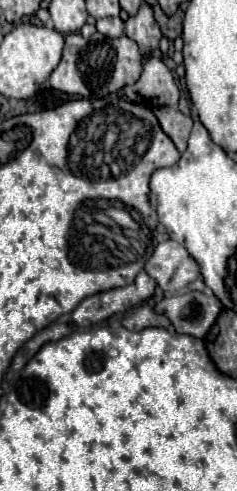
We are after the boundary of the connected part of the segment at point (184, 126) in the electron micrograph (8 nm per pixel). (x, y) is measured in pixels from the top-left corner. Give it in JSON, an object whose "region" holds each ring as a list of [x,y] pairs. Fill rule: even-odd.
{"region":[[[163,106],[163,108],[155,108],[153,110],[163,132],[173,140],[173,144],[177,146],[179,152],[185,152],[187,148],[187,138],[193,126],[193,120],[189,116],[183,116],[179,110]]]}

